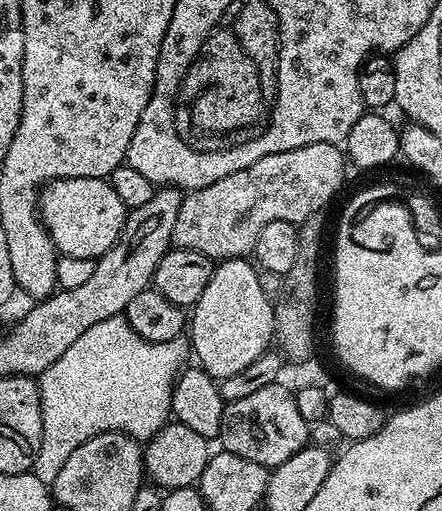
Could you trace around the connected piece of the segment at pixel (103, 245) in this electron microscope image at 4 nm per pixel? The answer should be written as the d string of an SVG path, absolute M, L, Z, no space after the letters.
M91 177L51 179L39 192L39 214L58 252L69 259L95 261L117 243L127 209L115 194L112 182Z

